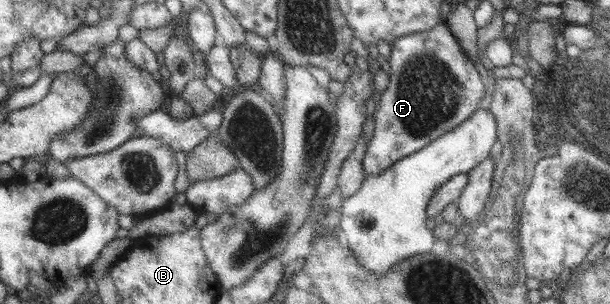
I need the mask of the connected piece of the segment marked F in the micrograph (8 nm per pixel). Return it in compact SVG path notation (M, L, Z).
M442 21L429 31L396 38L394 42L391 42L388 64L390 69L388 86L385 91L380 92L378 109L373 115L373 135L368 141L361 162L362 172L367 176L380 174L385 168L407 155L421 150L445 132L466 121L477 110L485 94L484 83L480 79L474 63L458 46L455 36Z

